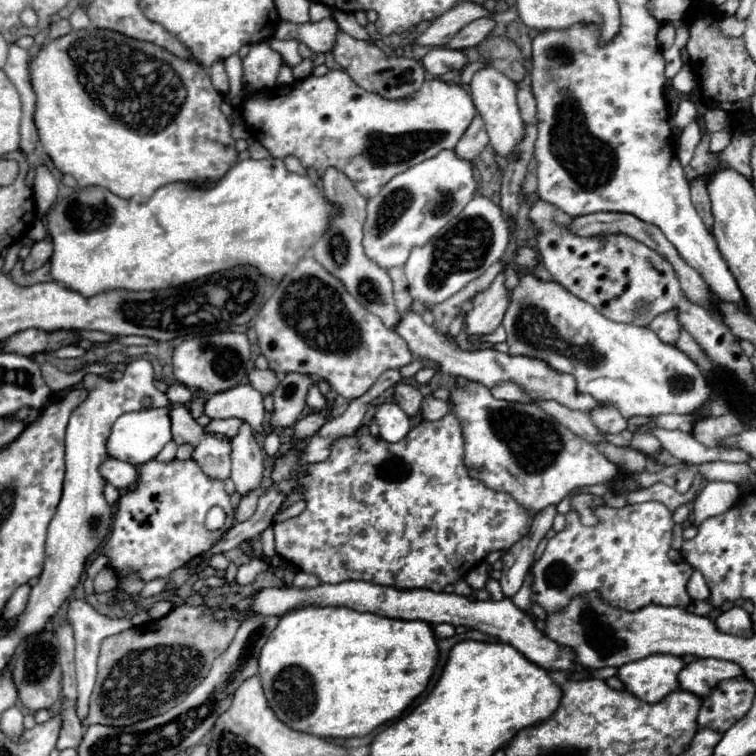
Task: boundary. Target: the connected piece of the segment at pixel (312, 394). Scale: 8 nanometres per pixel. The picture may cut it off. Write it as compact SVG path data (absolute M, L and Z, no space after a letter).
M312 385L312 387L310 387L306 403L308 403L308 407L310 407L310 409L314 409L314 411L328 413L328 399L318 391L318 387L316 387L316 385Z

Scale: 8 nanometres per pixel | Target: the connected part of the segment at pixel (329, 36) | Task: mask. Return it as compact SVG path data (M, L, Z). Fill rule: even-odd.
M322 19L318 23L280 23L274 37L276 39L296 39L298 43L304 43L314 53L328 53L334 45L334 33L338 33L338 23L330 19Z

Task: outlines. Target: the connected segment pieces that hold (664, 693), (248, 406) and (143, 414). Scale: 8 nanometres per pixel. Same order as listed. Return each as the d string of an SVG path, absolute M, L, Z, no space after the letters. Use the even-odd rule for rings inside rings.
M650 655L640 661L626 663L618 669L618 677L630 693L646 703L658 703L680 689L678 673L686 667L674 655Z
M238 385L234 389L228 389L226 393L212 395L204 405L204 413L212 419L242 417L254 433L262 433L266 415L262 395L252 385Z
M158 407L158 409L144 409L136 413L124 413L118 417L118 421L112 427L112 433L108 437L108 453L114 459L128 461L136 467L144 465L146 461L154 459L162 447L172 441L172 421L170 421L170 407Z

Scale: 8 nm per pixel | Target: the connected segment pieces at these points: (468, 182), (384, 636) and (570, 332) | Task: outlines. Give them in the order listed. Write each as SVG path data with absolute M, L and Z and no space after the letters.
M444 149L436 157L406 169L386 183L376 197L368 199L368 217L364 225L366 255L384 269L402 267L414 247L426 245L474 199L478 191L474 167L474 161L460 159L456 151Z
M308 605L280 617L278 627L262 647L260 677L272 711L288 727L326 739L350 739L364 737L376 727L398 719L426 691L438 655L434 631L426 621L390 619L348 607Z
M530 273L522 275L520 283L512 291L512 303L502 325L508 333L508 353L538 357L548 361L548 365L552 365L560 373L574 373L580 393L590 393L594 399L616 407L624 417L696 413L710 401L712 389L708 385L708 379L686 353L682 353L674 345L662 343L658 335L648 327L606 319L590 303L574 297L554 281L542 281Z

